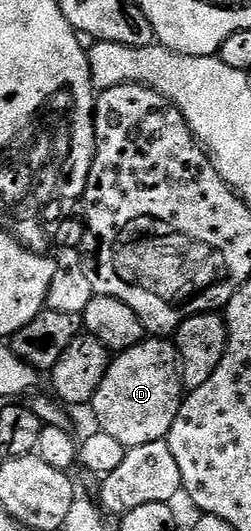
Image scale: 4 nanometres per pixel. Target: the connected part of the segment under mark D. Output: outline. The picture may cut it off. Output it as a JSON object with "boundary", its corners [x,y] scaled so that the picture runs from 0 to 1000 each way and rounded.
{"boundary":[[[582,635],[562,646],[466,663],[442,674],[430,702],[414,702],[414,718],[398,718],[398,733],[382,733],[367,753],[375,789],[390,795],[378,798],[386,810],[430,815],[430,823],[462,823],[462,831],[510,846],[542,838],[590,838],[590,831],[637,831],[673,821],[685,793],[701,793],[701,778],[729,750],[725,695],[705,652],[661,635]]]}

